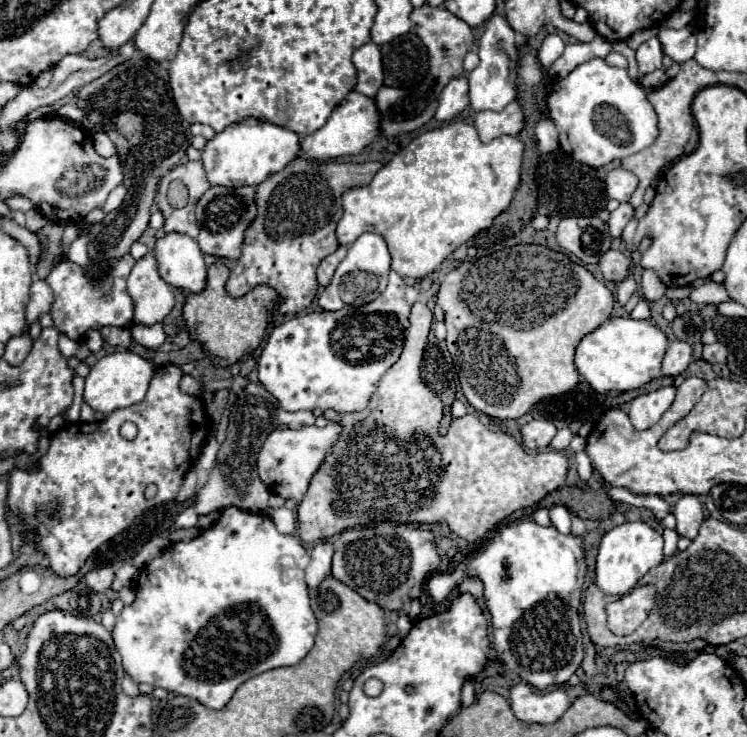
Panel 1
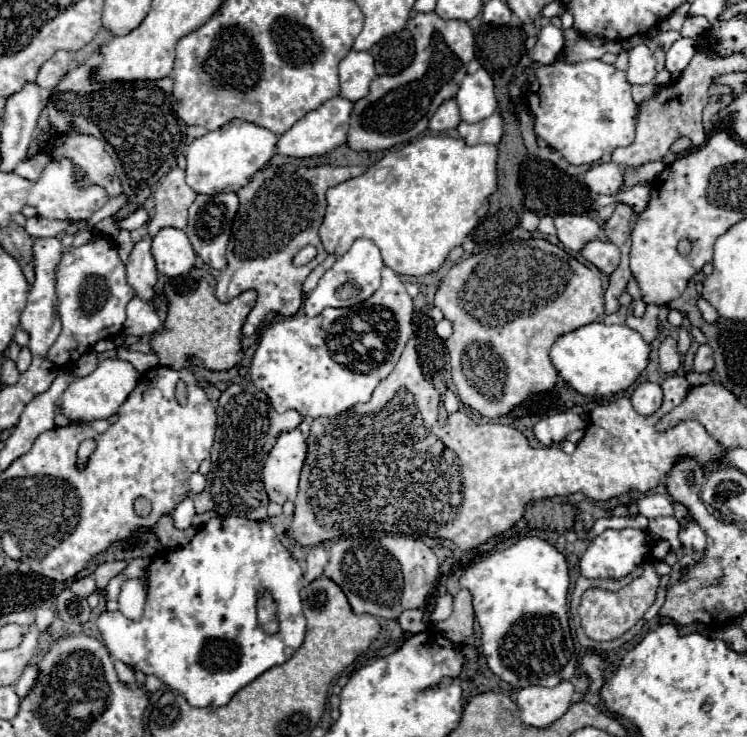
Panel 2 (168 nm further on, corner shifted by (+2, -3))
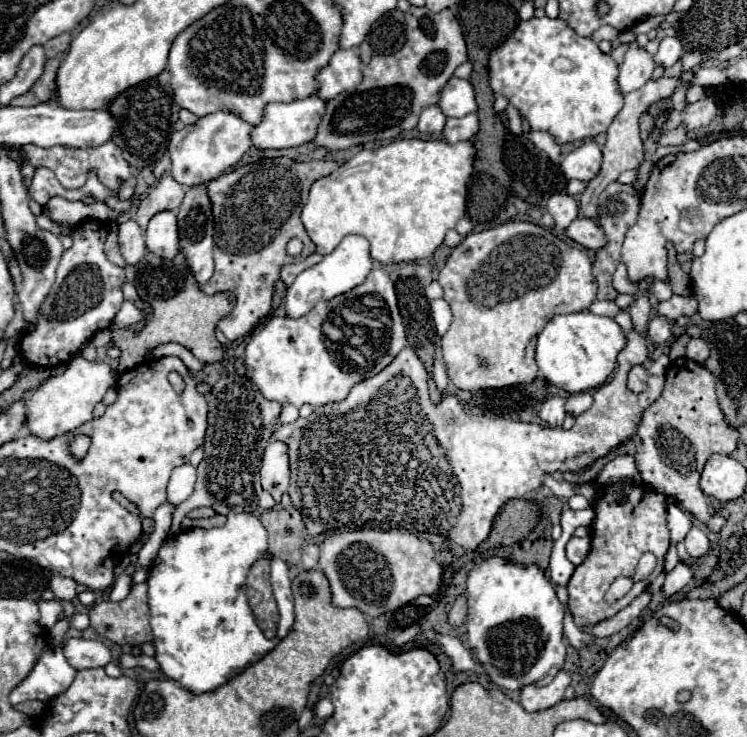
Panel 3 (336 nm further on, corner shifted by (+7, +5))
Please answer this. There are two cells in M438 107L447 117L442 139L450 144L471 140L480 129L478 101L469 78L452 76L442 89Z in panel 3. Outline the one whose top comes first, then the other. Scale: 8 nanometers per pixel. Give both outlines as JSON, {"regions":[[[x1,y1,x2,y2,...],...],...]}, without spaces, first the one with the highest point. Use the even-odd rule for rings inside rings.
{"regions":[[[452,76,442,89,437,104,446,117,460,118,472,112,477,113,478,101,472,81,469,78]],[[478,113,466,114,466,116,447,117,446,125,443,128,442,139,450,144,471,140,480,129]]]}

